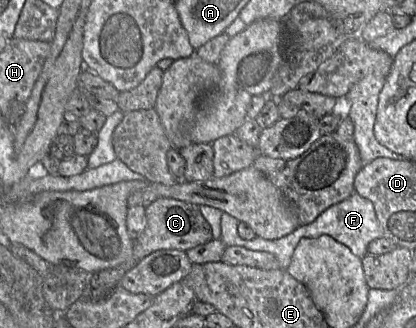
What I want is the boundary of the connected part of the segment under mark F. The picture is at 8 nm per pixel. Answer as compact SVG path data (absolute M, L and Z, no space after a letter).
M353 192L347 199L329 207L312 223L300 225L292 233L279 239L267 240L256 236L252 240L245 240L238 234L238 223L239 221L235 217L223 212L221 216L220 240L226 246L241 246L253 251L271 253L279 262L280 269L284 270L289 266L293 252L302 238L317 238L321 235L329 235L347 246L354 255L362 259L368 254L367 247L369 243L383 237L383 230L377 219L373 203L356 192Z

